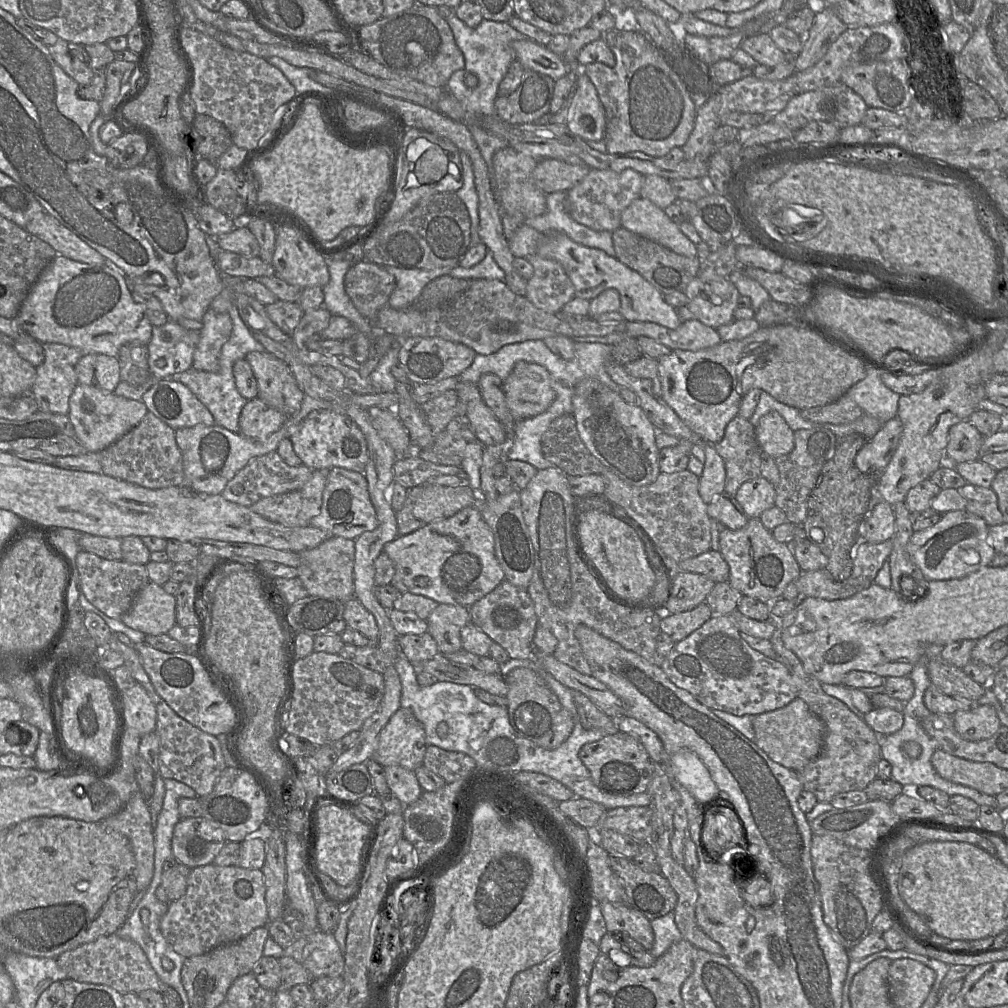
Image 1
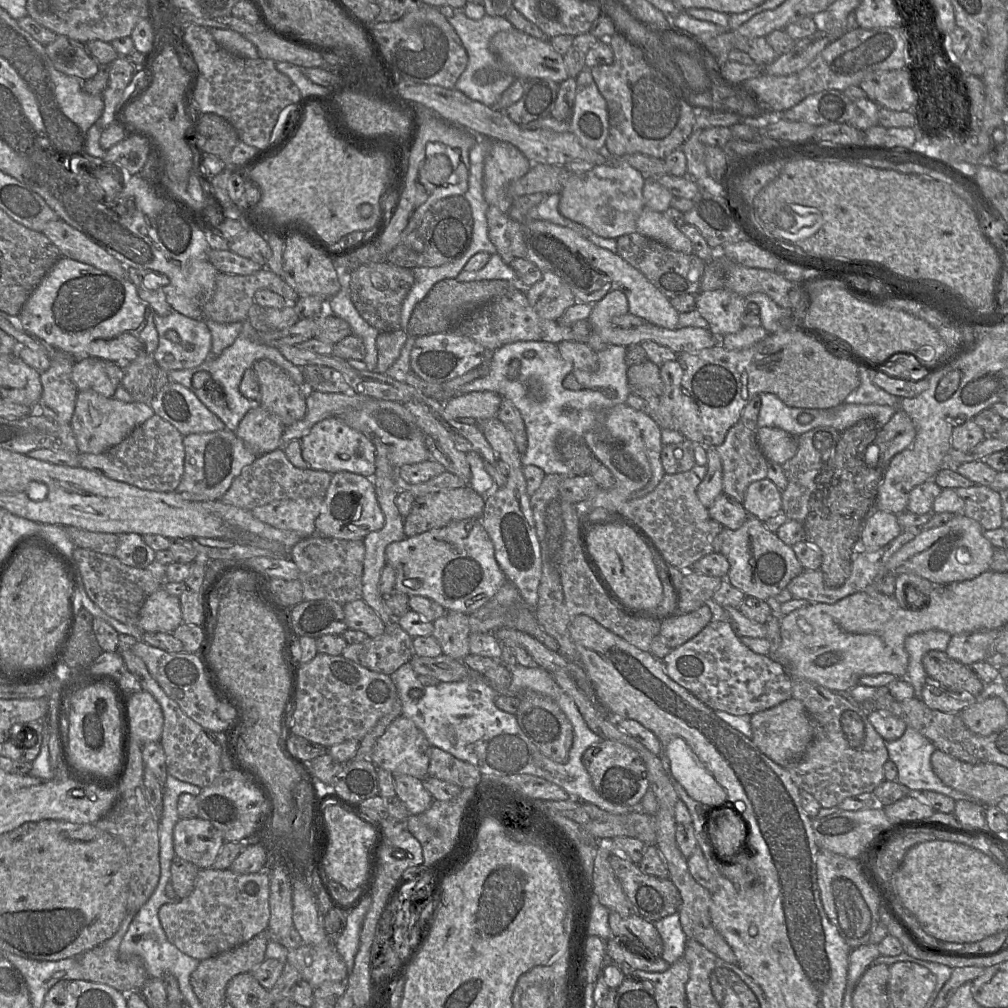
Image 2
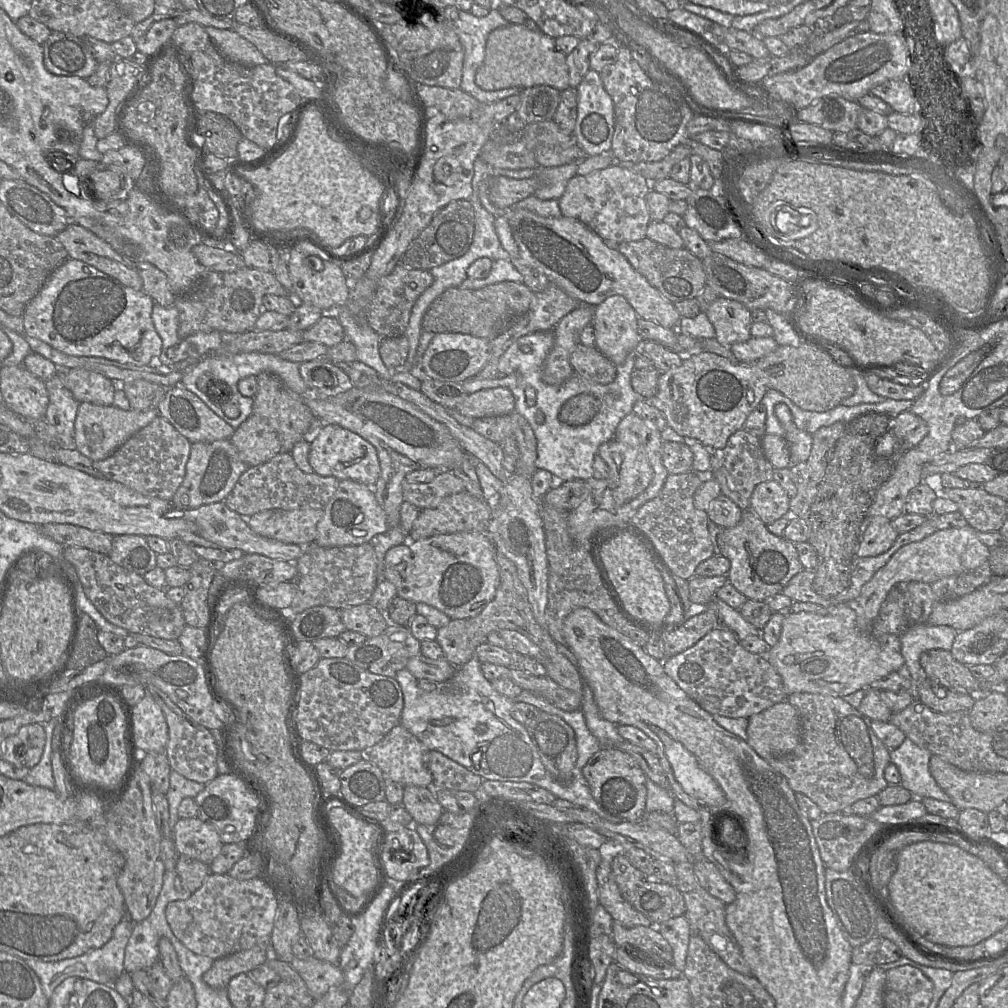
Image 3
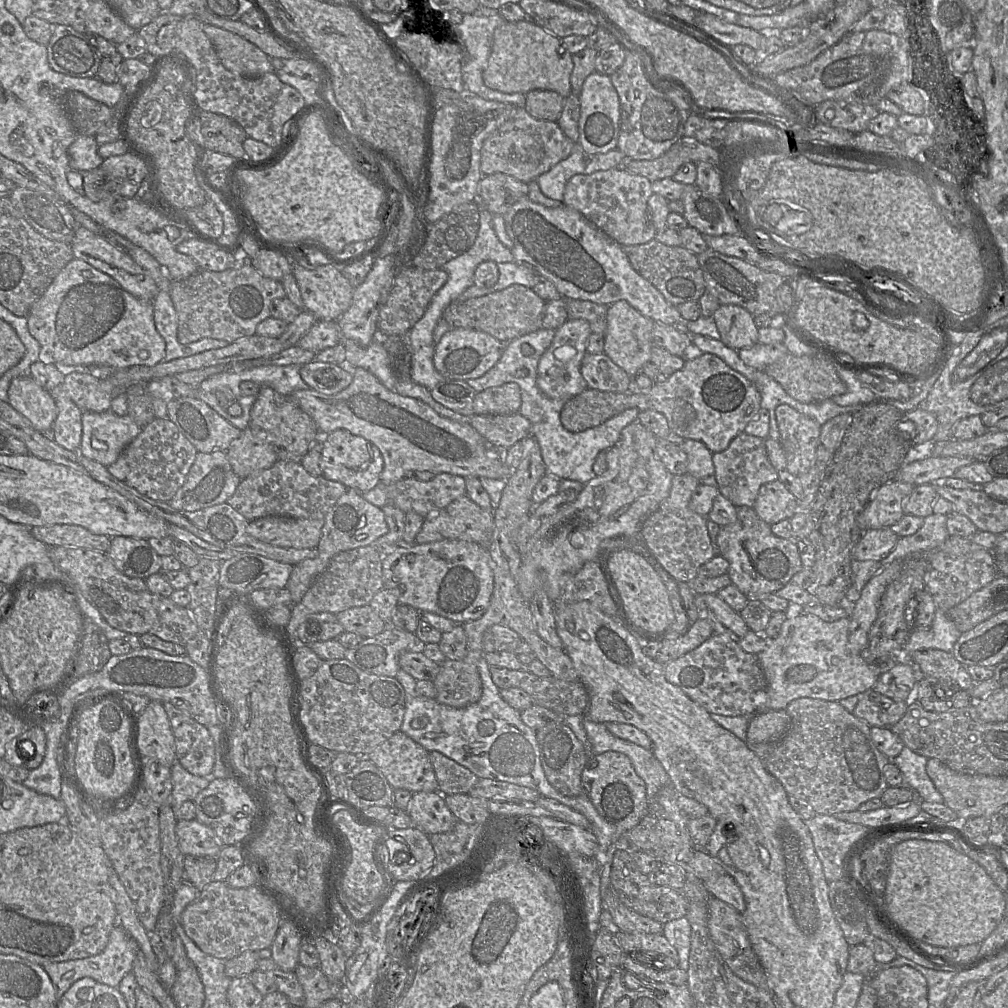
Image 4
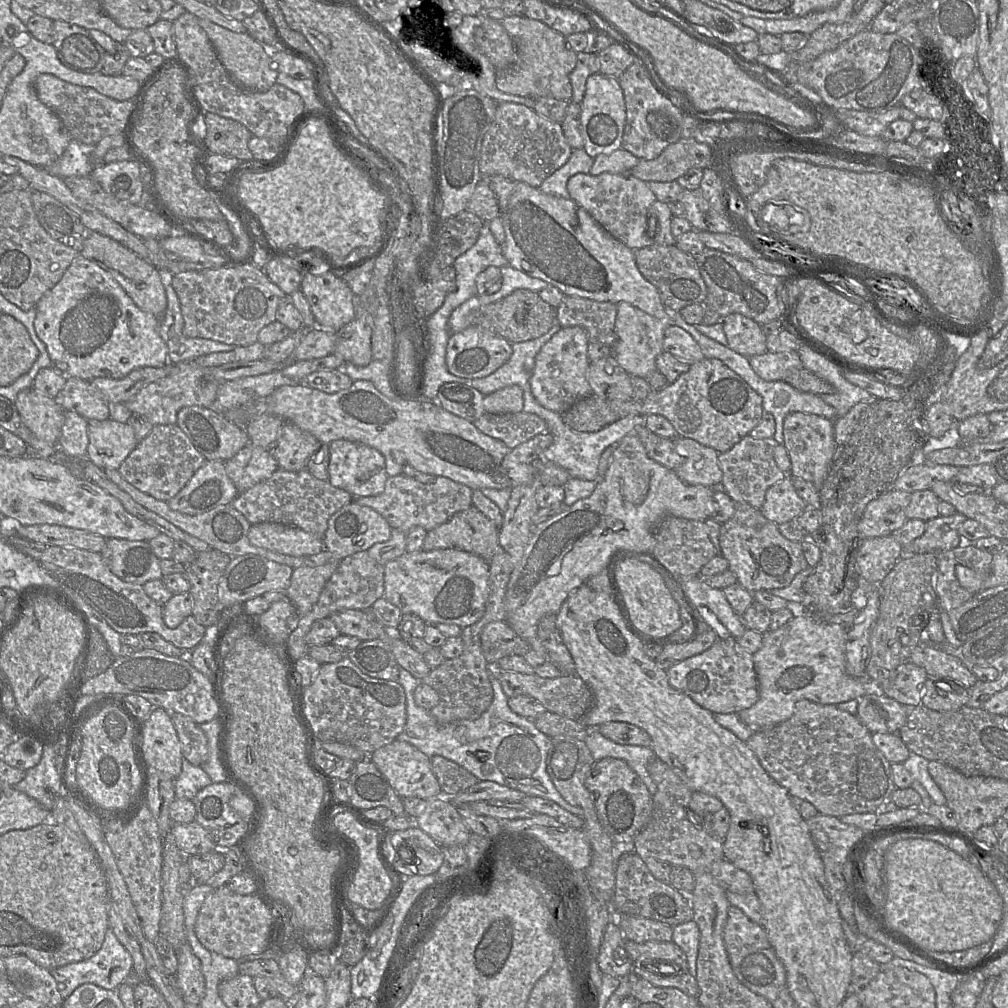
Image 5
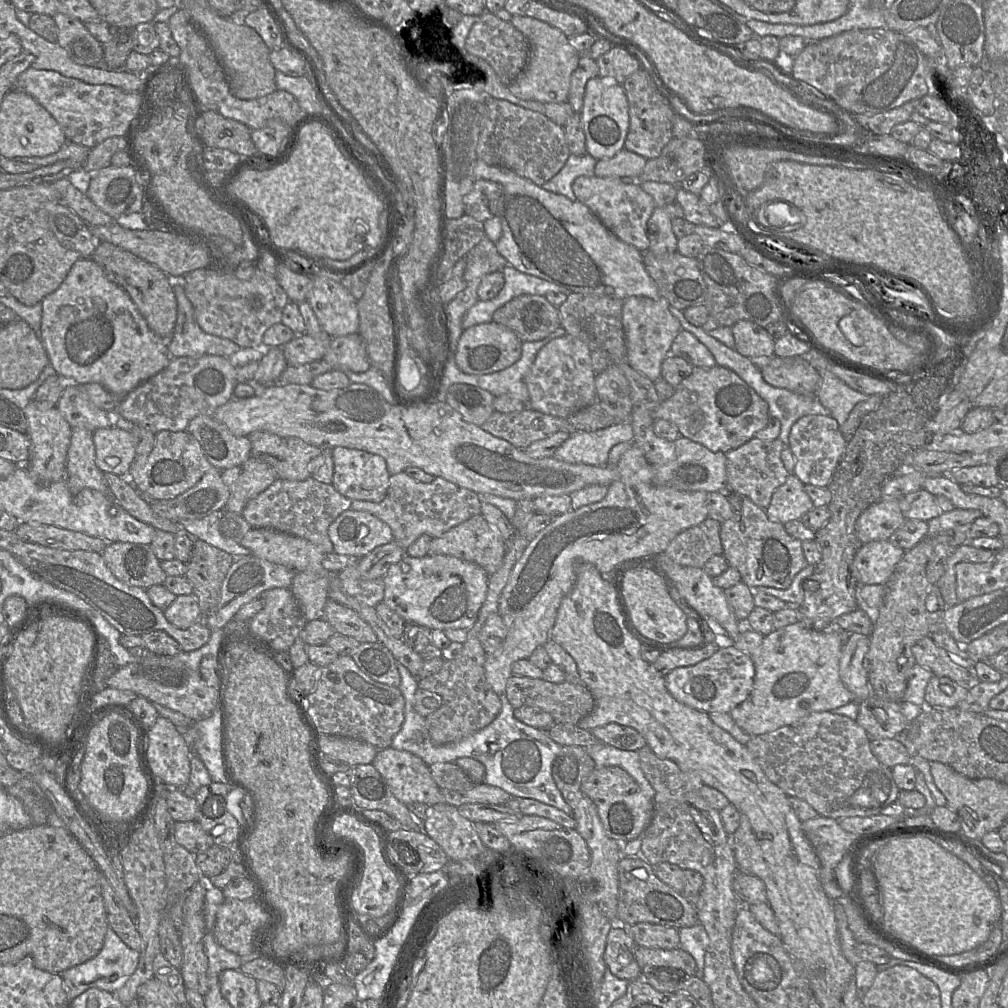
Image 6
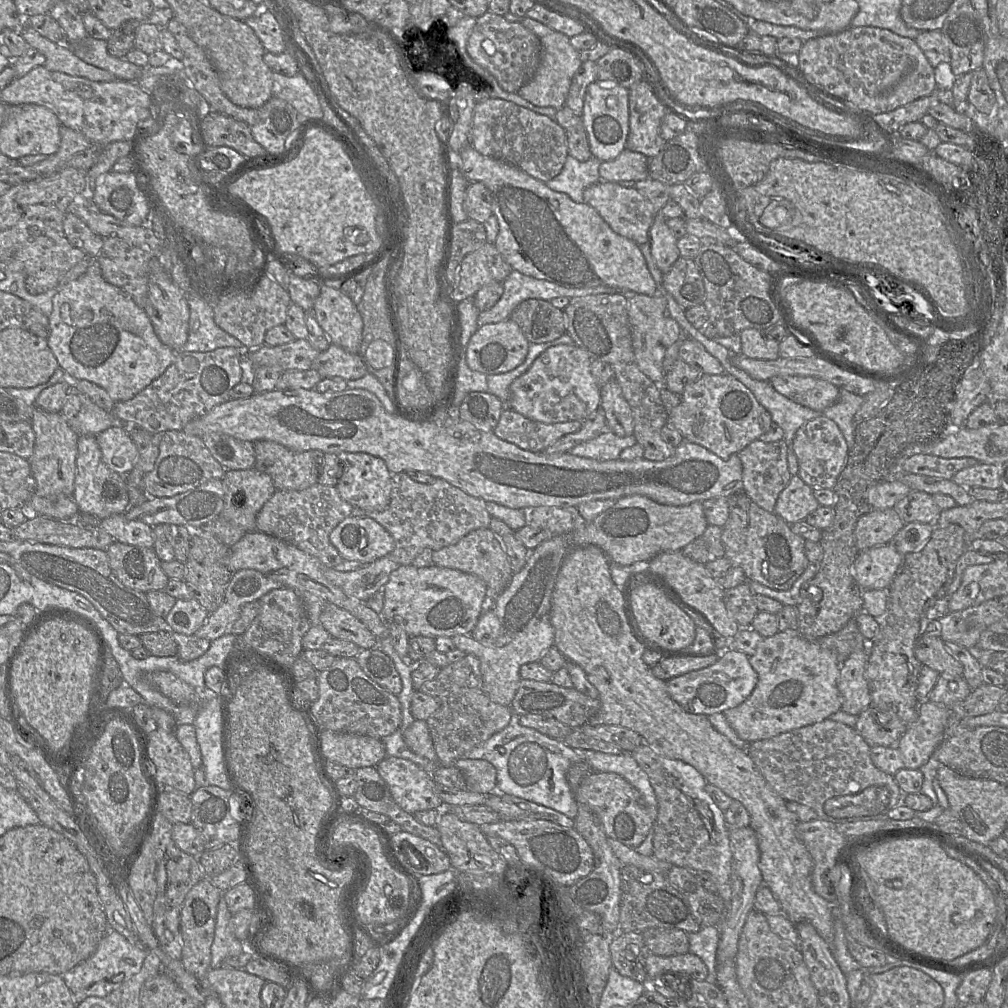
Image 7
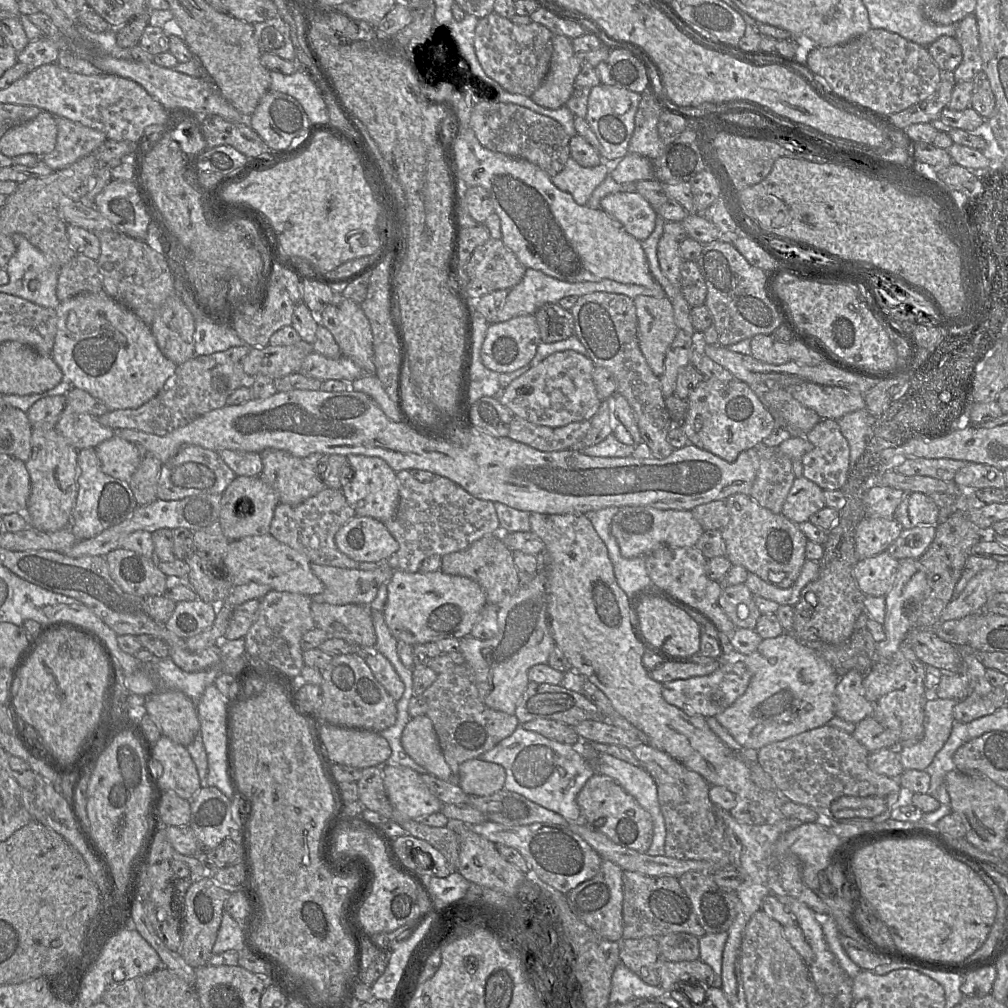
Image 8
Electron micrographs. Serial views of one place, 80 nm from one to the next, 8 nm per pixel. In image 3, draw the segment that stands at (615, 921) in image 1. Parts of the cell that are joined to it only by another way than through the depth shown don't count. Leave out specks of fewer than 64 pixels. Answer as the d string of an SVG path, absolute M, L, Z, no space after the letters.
M613 920L611 938L616 946L631 945L645 954L656 954L673 964L673 951L655 925L625 927Z

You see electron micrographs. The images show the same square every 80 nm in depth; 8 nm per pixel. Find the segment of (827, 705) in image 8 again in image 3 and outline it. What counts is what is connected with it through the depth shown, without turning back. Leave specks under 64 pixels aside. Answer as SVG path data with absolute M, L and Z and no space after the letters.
M840 603L828 607L826 615L810 612L788 612L782 624L778 643L769 648L766 657L782 678L786 697L804 692L845 697L870 685L892 672L903 672L905 659L901 653L901 635L890 634L880 639L871 632L862 632L857 626L854 603Z

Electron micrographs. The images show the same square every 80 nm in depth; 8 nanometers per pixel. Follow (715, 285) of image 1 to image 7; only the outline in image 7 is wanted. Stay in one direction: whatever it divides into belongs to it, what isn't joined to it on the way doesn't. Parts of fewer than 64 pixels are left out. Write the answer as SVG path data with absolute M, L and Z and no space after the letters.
M747 328L740 332L742 354L753 359L776 360L779 355L779 342L766 331Z

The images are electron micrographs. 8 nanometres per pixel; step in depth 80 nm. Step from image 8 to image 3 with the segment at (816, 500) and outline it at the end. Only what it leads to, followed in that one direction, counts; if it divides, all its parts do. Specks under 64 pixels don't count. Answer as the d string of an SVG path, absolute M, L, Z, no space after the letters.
M775 480L759 483L751 496L751 507L760 519L769 525L790 515L791 497Z

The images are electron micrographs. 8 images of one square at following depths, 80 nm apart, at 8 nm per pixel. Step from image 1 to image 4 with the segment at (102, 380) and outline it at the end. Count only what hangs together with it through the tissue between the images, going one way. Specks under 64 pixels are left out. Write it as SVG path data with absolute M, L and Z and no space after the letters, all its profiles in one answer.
M72 372L65 375L61 385L65 393L82 412L107 412L112 398L101 389L101 379L87 372Z

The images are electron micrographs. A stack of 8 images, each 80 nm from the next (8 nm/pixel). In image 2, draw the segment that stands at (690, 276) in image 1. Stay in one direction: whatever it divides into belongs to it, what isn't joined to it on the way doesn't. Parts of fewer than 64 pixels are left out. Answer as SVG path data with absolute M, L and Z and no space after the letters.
M638 232L625 234L616 239L617 254L638 269L668 299L700 292L706 262L694 253L675 251L663 243Z

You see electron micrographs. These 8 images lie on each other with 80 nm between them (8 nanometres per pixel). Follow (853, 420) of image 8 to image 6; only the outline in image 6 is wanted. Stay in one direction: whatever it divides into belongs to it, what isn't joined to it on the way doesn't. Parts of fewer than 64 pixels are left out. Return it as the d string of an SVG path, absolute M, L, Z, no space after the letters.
M818 370L819 382L815 391L820 403L830 411L841 430L853 407L867 399L869 395L858 392L829 370Z

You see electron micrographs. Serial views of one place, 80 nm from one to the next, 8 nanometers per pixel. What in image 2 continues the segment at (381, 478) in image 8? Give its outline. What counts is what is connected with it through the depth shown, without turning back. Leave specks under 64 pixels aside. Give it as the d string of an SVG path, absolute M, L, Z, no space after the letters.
M331 416L316 423L300 440L303 459L314 470L331 474L347 471L372 478L375 473L374 443L363 433L350 427L340 416Z

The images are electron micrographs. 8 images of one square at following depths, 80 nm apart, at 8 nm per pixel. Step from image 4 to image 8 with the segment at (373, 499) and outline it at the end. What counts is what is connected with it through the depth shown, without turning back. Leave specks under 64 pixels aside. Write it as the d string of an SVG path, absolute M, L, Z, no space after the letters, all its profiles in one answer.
M409 470L396 475L399 506L396 515L384 523L399 544L398 551L383 562L393 570L419 572L421 563L430 556L458 552L485 536L502 533L494 503L475 498L445 477L437 476L432 482L421 483Z

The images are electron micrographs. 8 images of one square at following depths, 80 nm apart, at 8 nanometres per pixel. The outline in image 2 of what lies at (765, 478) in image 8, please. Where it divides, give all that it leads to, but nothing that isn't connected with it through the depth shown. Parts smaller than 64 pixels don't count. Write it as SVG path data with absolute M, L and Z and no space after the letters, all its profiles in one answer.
M739 420L715 450L722 463L723 492L743 503L748 486L767 478L768 460L758 446L756 431Z

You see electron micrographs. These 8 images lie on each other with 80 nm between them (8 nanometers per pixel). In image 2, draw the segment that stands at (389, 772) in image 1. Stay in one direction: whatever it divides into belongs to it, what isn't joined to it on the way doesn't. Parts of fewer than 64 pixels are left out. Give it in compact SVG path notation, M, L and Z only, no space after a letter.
M393 775L397 797L405 804L410 815L418 815L430 808L434 799L425 789L423 781L409 775Z

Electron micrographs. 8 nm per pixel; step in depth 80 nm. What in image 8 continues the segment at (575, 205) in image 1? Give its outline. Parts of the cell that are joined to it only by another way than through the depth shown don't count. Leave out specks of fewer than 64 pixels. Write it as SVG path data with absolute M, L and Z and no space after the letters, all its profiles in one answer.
M638 192L609 194L601 200L600 209L619 221L640 242L655 229L657 212Z

